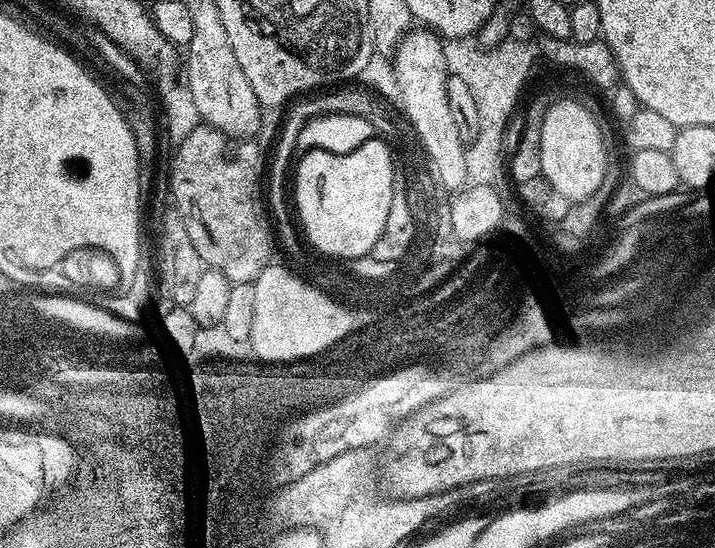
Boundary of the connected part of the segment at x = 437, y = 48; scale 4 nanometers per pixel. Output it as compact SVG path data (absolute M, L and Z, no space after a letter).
M423 26L413 27L398 41L390 56L393 76L399 83L401 95L408 105L408 115L415 121L411 126L415 139L421 136L459 136L460 125L456 125L457 113L451 106L448 83L450 73L444 60L445 45L441 37Z

